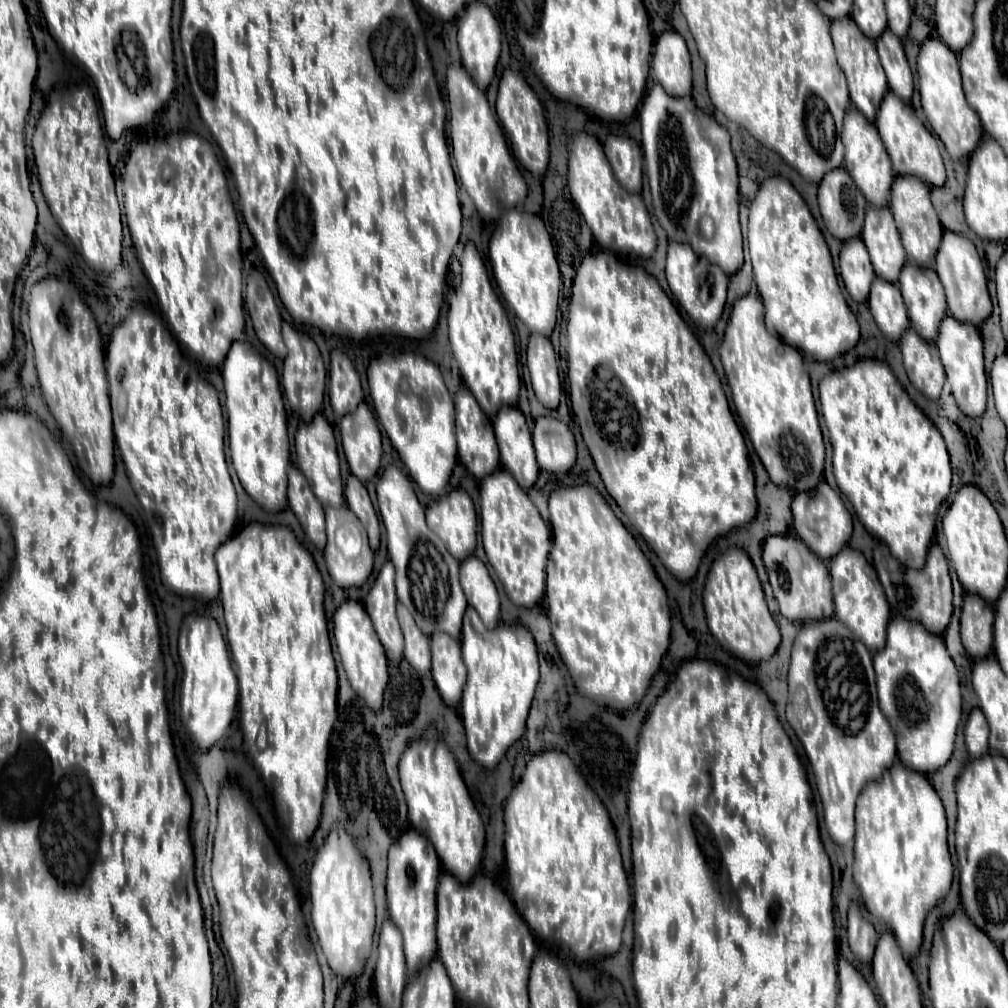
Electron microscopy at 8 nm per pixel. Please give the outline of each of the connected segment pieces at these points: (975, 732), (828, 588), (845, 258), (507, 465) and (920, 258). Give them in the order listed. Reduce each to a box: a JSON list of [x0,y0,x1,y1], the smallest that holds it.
[[964,709,988,759],[762,535,834,621],[840,237,876,301],[494,405,540,487],[890,175,944,267]]

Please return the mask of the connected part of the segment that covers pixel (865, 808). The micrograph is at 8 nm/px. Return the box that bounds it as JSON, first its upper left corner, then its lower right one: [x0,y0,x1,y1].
[854,763,952,957]

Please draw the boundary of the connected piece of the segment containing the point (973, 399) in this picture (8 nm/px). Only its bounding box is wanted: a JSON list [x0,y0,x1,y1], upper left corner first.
[936,313,986,417]

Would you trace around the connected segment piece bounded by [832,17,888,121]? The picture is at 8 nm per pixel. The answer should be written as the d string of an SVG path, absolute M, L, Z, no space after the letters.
M852 17L832 21L832 39L834 39L834 49L836 49L838 63L844 69L846 79L848 79L850 101L854 103L854 107L858 107L866 115L868 121L874 121L876 109L878 109L884 93L888 91L888 81L884 77L884 69L880 65L874 41L858 29L858 25Z

